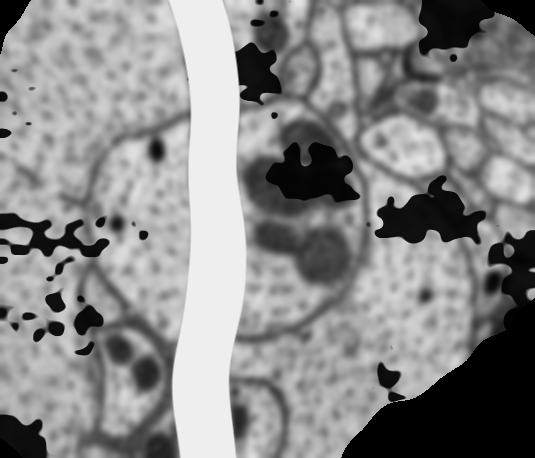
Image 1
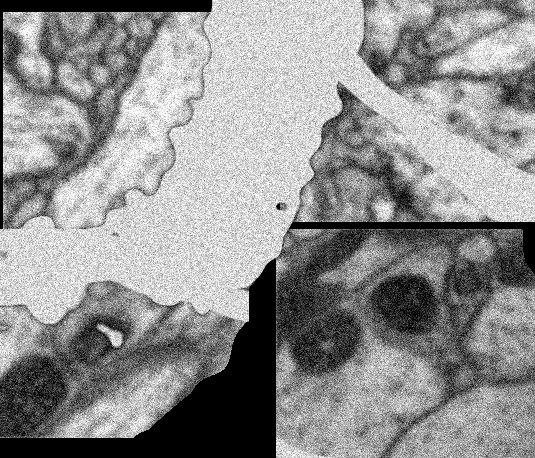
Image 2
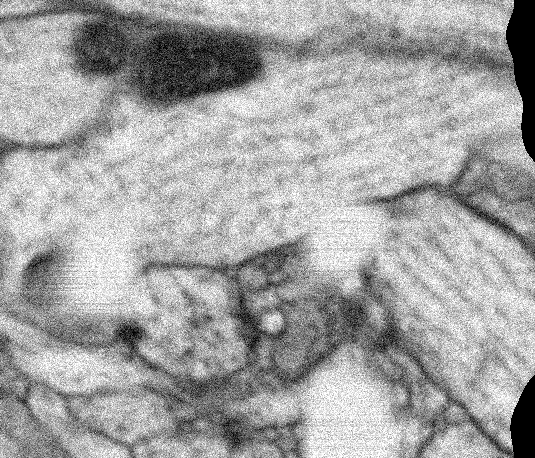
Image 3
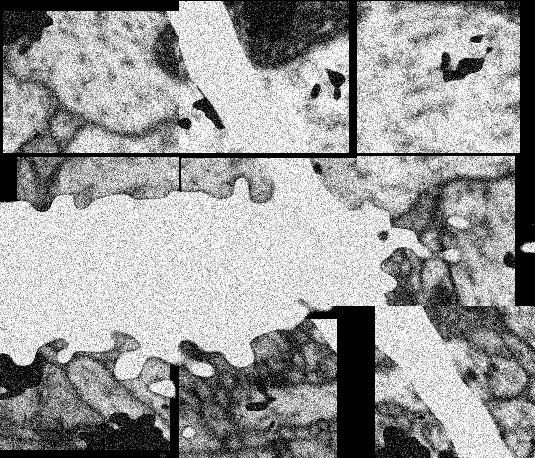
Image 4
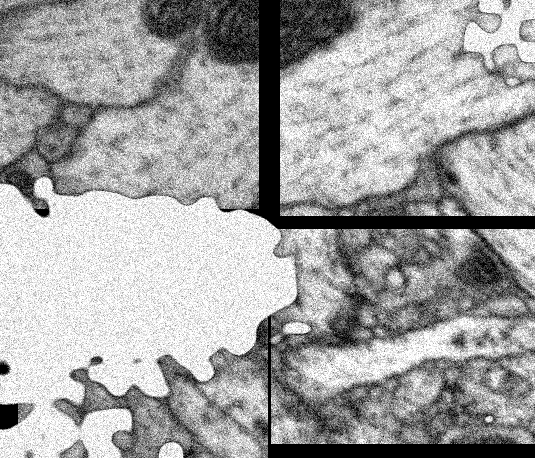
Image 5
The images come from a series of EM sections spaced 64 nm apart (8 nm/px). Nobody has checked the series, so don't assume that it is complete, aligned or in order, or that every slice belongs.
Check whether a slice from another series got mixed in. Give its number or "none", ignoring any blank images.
1

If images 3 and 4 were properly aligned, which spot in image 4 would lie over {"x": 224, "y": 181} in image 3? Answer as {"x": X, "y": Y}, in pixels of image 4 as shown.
{"x": 331, "y": 138}

